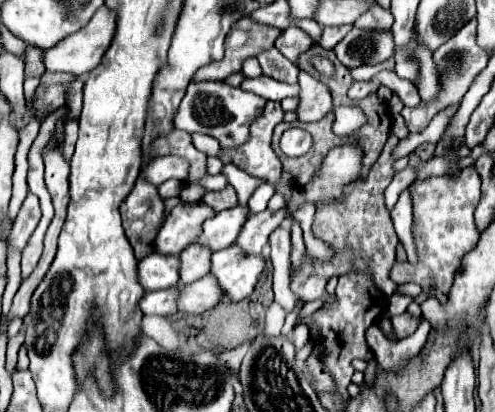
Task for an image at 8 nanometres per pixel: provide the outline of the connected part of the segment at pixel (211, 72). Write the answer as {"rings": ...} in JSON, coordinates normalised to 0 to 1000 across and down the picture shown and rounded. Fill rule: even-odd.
{"rings":[[[503,41],[483,46],[463,85],[455,90],[455,133],[446,148],[426,148],[414,163],[402,163],[390,197],[442,197],[459,192],[467,177],[487,172],[487,158],[503,138],[519,138],[523,129],[552,114],[568,70],[527,61]]]}

